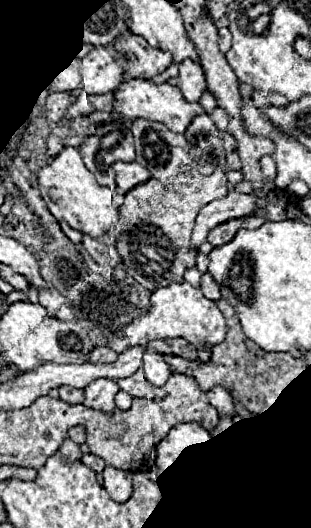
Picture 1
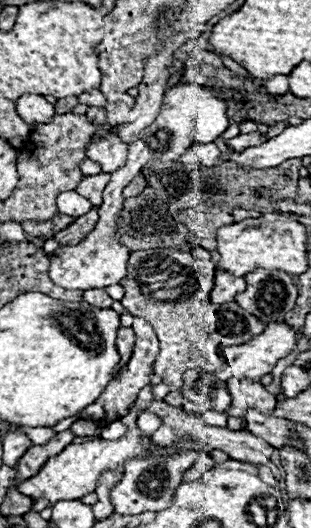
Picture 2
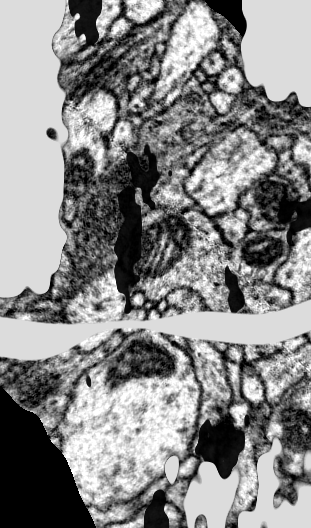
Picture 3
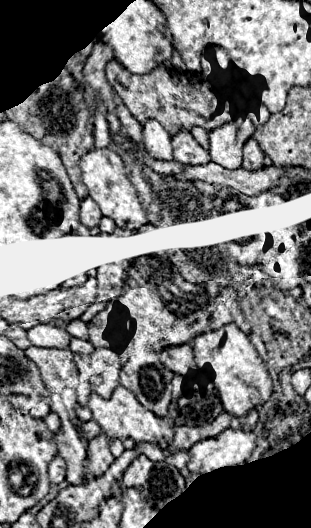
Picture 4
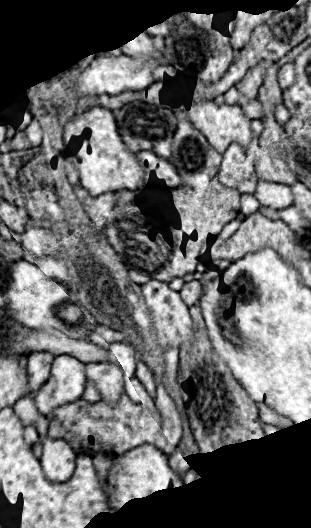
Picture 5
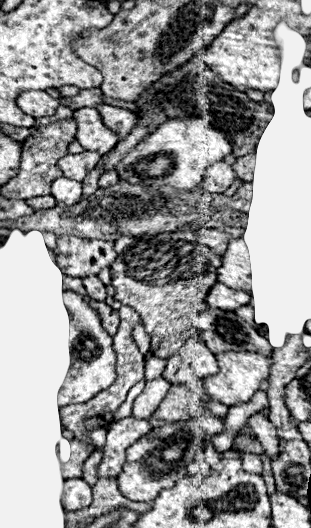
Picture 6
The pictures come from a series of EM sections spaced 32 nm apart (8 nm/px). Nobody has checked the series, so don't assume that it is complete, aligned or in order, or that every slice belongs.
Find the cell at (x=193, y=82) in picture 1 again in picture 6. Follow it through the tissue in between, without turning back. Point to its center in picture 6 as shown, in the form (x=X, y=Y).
(x=264, y=431)

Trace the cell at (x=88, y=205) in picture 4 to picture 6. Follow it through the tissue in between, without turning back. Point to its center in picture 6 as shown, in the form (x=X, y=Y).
(x=95, y=289)

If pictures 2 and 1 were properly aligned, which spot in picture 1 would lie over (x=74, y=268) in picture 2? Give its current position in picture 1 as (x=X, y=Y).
(x=203, y=324)

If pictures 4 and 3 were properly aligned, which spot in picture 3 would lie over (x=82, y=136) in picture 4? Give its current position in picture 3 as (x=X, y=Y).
(x=62, y=360)

